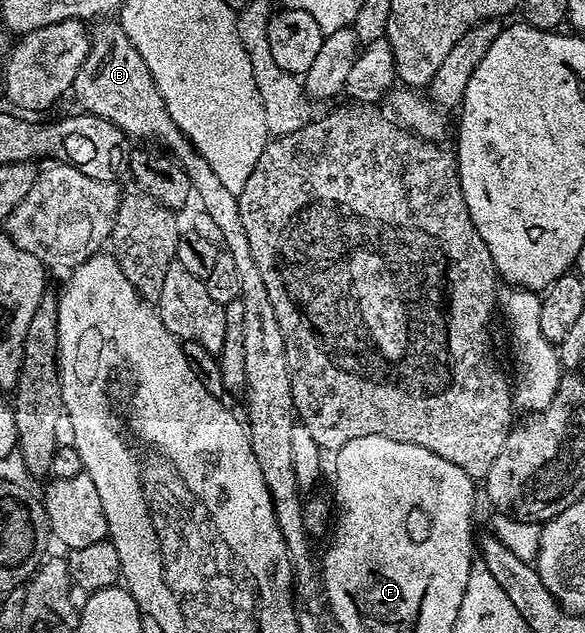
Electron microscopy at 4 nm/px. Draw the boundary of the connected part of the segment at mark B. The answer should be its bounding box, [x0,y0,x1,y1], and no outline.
[73,18,325,616]

